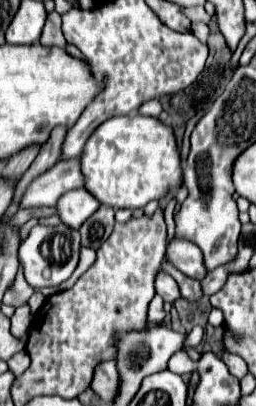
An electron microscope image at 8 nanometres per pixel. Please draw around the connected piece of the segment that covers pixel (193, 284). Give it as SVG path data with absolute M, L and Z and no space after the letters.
M162 262L162 268L164 268L164 272L168 272L176 282L178 282L178 286L180 286L180 294L182 294L182 300L186 300L186 302L196 302L196 300L200 300L204 294L202 294L202 286L200 286L200 280L192 280L192 278L188 278L188 276L184 276L182 272L178 272L170 262Z

